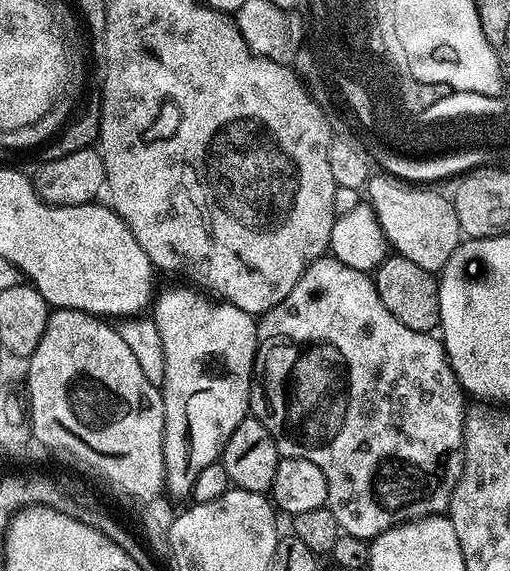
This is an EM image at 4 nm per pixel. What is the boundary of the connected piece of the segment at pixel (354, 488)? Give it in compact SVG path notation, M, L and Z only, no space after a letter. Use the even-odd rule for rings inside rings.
M323 257L312 261L308 269L296 281L292 293L280 301L272 310L257 320L258 348L254 358L254 376L250 382L249 414L272 433L278 446L278 454L284 459L307 459L312 465L320 465L320 473L328 481L328 497L326 506L336 517L339 528L345 534L355 535L367 541L373 541L389 527L400 523L408 523L411 519L426 519L430 515L442 515L450 506L449 494L438 495L438 479L434 474L442 463L442 458L449 451L457 452L462 445L462 421L468 406L467 396L458 384L458 378L450 367L446 357L446 349L441 338L433 334L408 329L404 321L400 321L388 309L384 309L384 301L380 301L380 293L376 289L373 278L360 269L352 269L352 265L344 265L344 261L333 257ZM346 399L350 399L350 413L346 421Z

